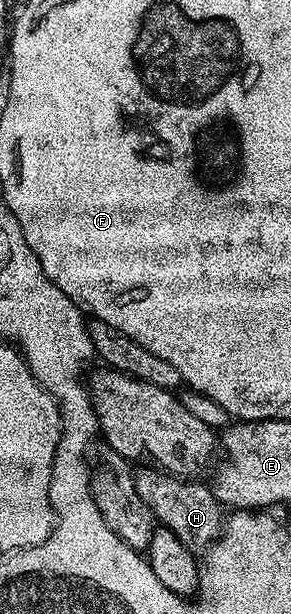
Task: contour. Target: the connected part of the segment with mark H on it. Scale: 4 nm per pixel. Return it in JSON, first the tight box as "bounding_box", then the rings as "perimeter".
{"bounding_box":[133,468,223,551],"perimeter":[[[138,468],[133,475],[139,499],[147,503],[154,518],[164,528],[171,530],[181,542],[194,551],[205,551],[223,532],[223,506],[208,484],[200,485],[197,479],[182,479],[156,468]]]}

